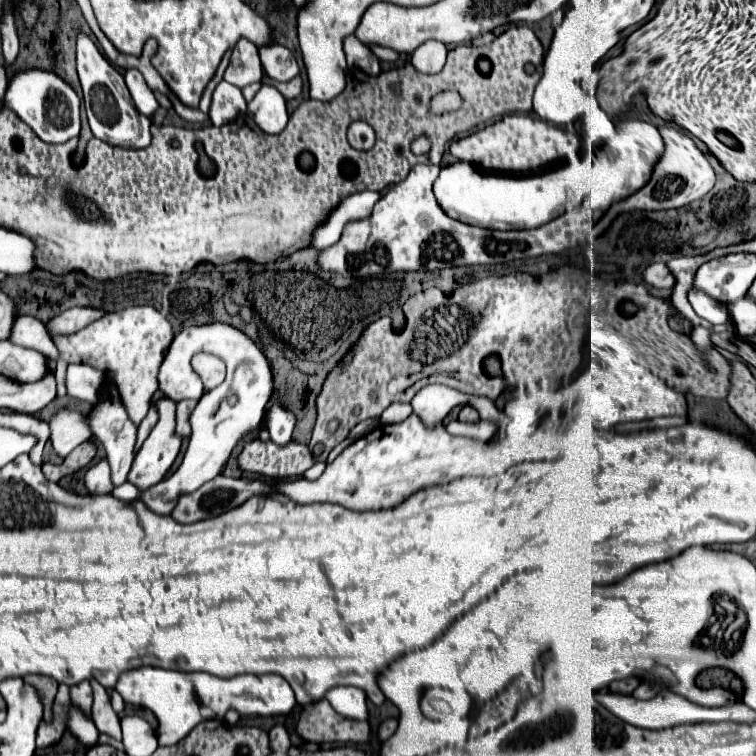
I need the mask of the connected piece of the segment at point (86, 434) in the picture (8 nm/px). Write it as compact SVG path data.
M60 409L50 421L50 441L54 451L64 459L72 449L92 439L90 427L78 411Z

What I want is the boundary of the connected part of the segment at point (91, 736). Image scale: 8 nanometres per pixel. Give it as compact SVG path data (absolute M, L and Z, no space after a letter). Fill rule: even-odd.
M72 707L68 717L68 731L74 733L84 745L94 745L98 741L98 730L93 721L84 717L78 707ZM74 717L74 721L72 721Z

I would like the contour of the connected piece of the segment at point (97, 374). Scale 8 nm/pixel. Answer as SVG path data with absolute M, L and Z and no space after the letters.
M84 363L68 365L66 387L68 387L70 397L84 399L94 405L100 399L104 381L106 381L106 375L98 369L92 369L90 365L84 365Z

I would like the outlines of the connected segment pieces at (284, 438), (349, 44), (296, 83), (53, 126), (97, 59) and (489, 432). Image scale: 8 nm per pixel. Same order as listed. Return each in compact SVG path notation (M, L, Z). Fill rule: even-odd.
M272 405L268 413L268 433L270 439L276 445L286 445L292 439L292 429L294 429L294 413L282 409L280 405Z
M348 35L344 39L344 51L346 51L346 59L348 59L348 67L358 67L364 73L376 77L380 75L380 61L374 53L370 53L370 49L366 45L362 45L354 35ZM370 55L372 55L372 63L370 63Z
M294 77L288 83L280 83L280 93L284 95L284 99L296 99L302 93L302 77Z
M24 69L12 75L4 103L12 109L44 143L66 143L80 135L80 99L76 91L54 71Z
M78 31L76 37L76 65L78 65L78 75L84 91L84 105L94 137L116 147L128 147L128 149L148 147L150 119L136 111L128 87L124 83L124 77L106 61L106 57L98 51L94 41L82 31Z
M450 421L446 425L446 431L450 435L456 435L456 437L472 437L476 441L488 441L496 431L498 431L498 425L494 425L492 421L478 421L478 423L460 423L460 421Z

